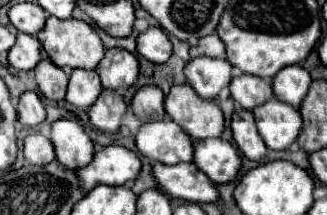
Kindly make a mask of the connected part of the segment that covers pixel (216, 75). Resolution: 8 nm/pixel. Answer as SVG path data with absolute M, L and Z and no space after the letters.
M198 57L186 63L184 75L202 99L216 99L220 89L228 87L232 79L232 65L226 59Z

